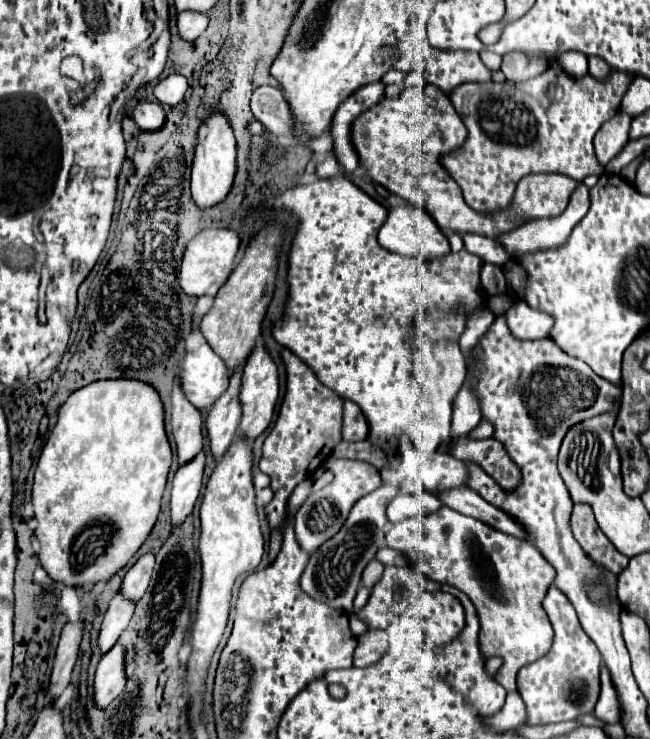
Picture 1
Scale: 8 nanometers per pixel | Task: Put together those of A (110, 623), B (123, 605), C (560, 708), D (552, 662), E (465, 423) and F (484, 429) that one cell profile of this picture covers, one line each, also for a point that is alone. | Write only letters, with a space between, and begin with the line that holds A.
A B
C D
E
F

